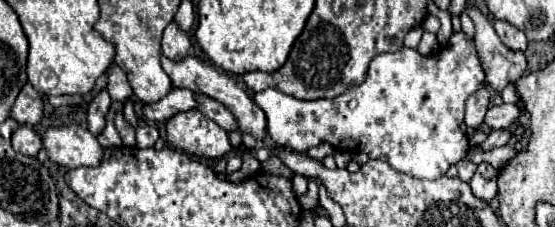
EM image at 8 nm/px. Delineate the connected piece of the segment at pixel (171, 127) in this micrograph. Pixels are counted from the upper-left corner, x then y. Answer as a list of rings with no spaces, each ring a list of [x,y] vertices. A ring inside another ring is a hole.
[[[196,108],[170,118],[166,122],[166,136],[172,146],[198,158],[222,158],[232,150],[228,132]]]

